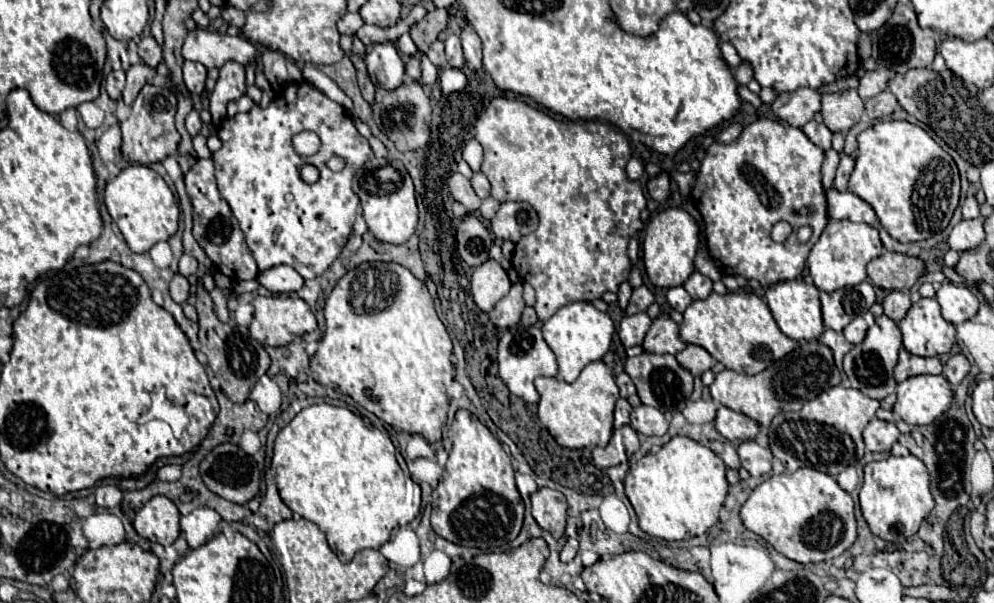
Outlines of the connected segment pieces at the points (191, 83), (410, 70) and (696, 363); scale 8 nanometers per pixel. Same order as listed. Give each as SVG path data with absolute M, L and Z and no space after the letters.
M184 61L184 85L192 95L200 95L206 83L206 67L194 61Z
M414 55L414 57L406 59L406 73L408 73L414 81L420 81L420 77L422 77L422 69L420 69L420 55Z
M688 345L682 353L676 355L676 359L692 375L702 375L704 371L708 371L716 363L716 359L706 349L702 349L698 345Z

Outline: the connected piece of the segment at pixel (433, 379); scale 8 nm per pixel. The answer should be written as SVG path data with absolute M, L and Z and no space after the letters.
M362 263L338 281L332 295L326 299L324 315L326 333L310 359L314 381L350 395L356 403L394 429L422 435L430 443L440 441L448 411L446 392L454 381L455 368L450 361L452 339L438 319L426 285L398 263Z

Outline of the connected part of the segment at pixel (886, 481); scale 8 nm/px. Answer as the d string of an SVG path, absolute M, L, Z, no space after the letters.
M886 457L870 461L864 467L864 485L860 489L860 509L874 535L892 543L904 543L916 535L922 521L934 509L934 497L930 493L930 475L926 465L914 457Z

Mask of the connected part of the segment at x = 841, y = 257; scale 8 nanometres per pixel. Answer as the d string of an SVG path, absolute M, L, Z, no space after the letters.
M830 219L826 229L822 231L818 243L812 247L812 251L808 255L808 269L814 279L814 285L820 291L832 293L836 289L842 289L848 285L858 285L858 283L866 281L868 279L866 265L880 253L884 253L884 245L880 241L876 227L864 225L864 223L852 223L848 219L846 221Z

